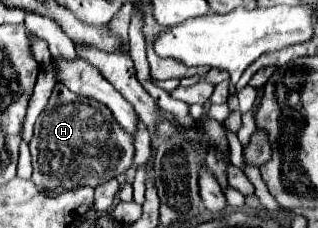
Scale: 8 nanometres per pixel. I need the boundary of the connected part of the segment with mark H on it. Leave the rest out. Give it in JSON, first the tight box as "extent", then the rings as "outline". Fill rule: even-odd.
{"extent":[29,83,133,191],"outline":[[[57,83],[53,95],[37,117],[33,139],[29,143],[33,157],[31,181],[39,191],[67,191],[81,185],[97,187],[123,175],[133,165],[133,135],[113,119],[107,107],[97,107],[97,101],[73,95],[71,89]]]}

